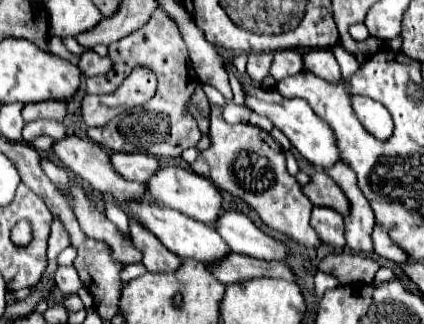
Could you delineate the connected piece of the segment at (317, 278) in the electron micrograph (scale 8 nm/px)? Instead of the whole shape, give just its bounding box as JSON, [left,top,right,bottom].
[313,272,337,298]

